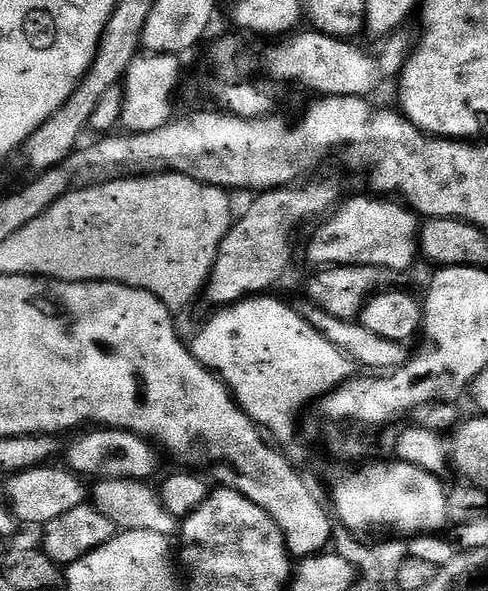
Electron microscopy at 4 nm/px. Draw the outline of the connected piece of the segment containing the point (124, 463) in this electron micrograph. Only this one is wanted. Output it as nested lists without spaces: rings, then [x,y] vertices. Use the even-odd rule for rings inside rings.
[[[91,428],[80,433],[72,446],[65,450],[66,469],[72,470],[84,480],[151,480],[159,470],[160,451],[146,438],[138,438],[133,432],[118,428]]]

